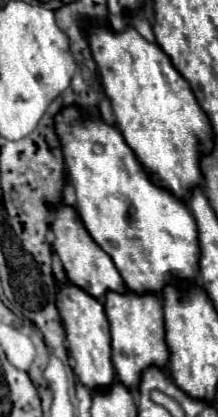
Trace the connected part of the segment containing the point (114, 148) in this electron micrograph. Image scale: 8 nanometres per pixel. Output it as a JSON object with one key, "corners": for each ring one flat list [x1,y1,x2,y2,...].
{"corners":[[65,108,65,112,57,114,57,136,61,136,61,150,65,152,69,182,75,186,75,208,93,240,115,262,121,278,125,280,125,286,133,292,161,294,163,286,173,284,173,280,195,280,199,264,199,242,193,214,181,198,151,180,135,152,127,146,119,128,107,124,97,114,89,112,89,116,81,116,77,108]]}

